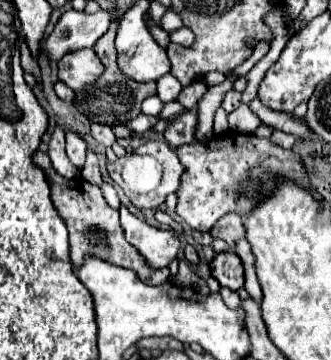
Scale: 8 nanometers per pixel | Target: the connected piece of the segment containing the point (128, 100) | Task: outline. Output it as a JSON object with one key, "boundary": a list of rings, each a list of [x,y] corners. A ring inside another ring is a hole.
{"boundary":[[[114,18],[114,22],[110,22],[110,30],[94,44],[96,54],[102,58],[104,64],[104,74],[102,78],[94,84],[84,88],[82,92],[76,94],[76,110],[82,112],[84,116],[88,116],[92,122],[102,122],[102,124],[118,124],[118,122],[126,122],[132,120],[140,114],[140,104],[144,98],[154,96],[156,94],[156,82],[134,82],[132,78],[126,78],[116,64],[116,50],[114,50],[114,38],[118,32],[118,18]]]}

